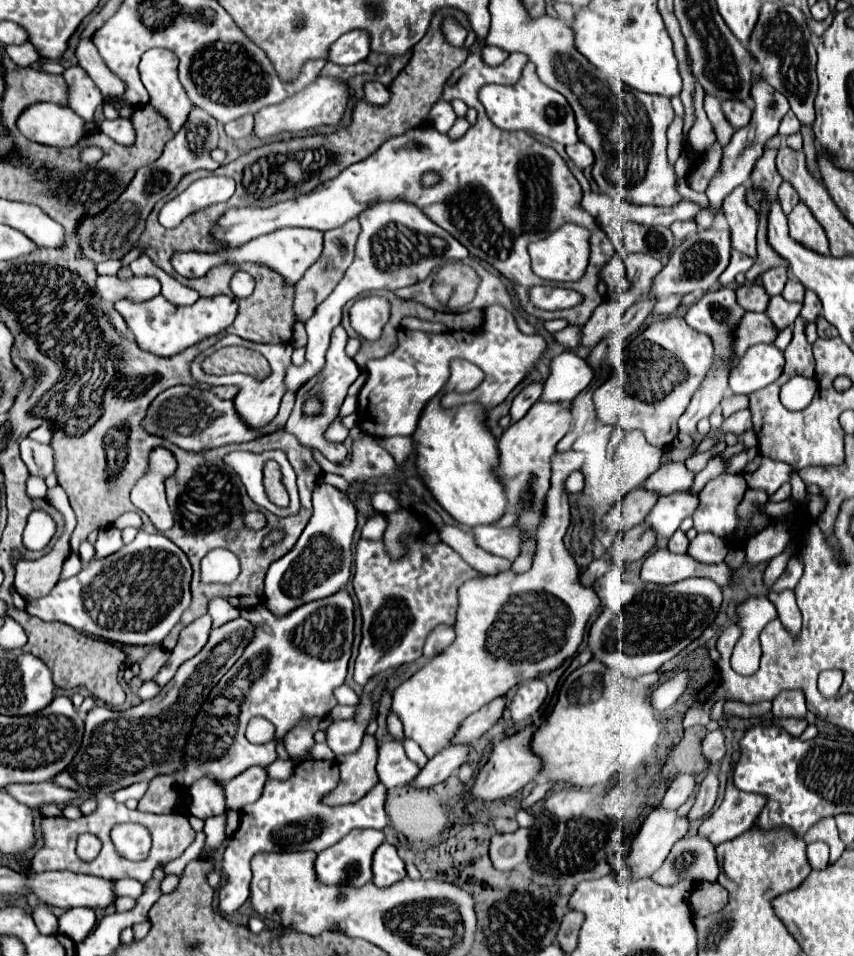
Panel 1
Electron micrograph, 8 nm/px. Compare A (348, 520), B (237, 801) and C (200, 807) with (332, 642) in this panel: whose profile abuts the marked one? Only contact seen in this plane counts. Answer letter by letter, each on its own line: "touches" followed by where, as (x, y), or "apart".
A: touches (299, 605)
B: touches (245, 770)
C: touches (204, 776)

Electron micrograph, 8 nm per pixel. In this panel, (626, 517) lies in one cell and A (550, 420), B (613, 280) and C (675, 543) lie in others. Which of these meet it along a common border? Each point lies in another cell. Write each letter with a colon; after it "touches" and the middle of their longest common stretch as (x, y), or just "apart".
A: apart
B: apart
C: apart

